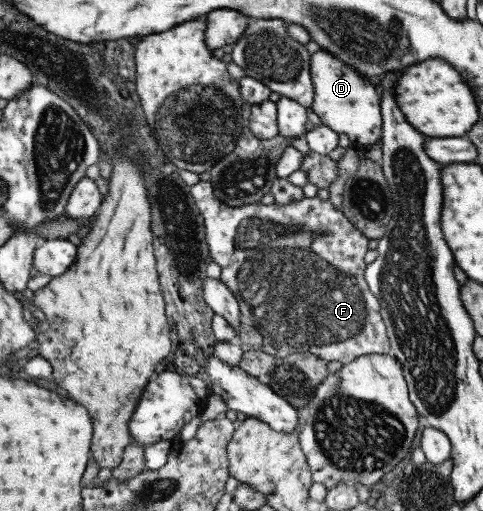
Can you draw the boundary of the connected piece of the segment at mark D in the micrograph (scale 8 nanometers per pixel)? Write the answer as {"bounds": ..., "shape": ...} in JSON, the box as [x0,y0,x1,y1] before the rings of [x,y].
{"bounds":[309,50,381,150],"shape":[[[320,50],[310,56],[309,73],[313,86],[313,99],[309,107],[320,117],[321,124],[337,136],[344,134],[351,145],[360,150],[372,146],[381,138],[381,114],[374,81],[360,75],[342,60]]]}

